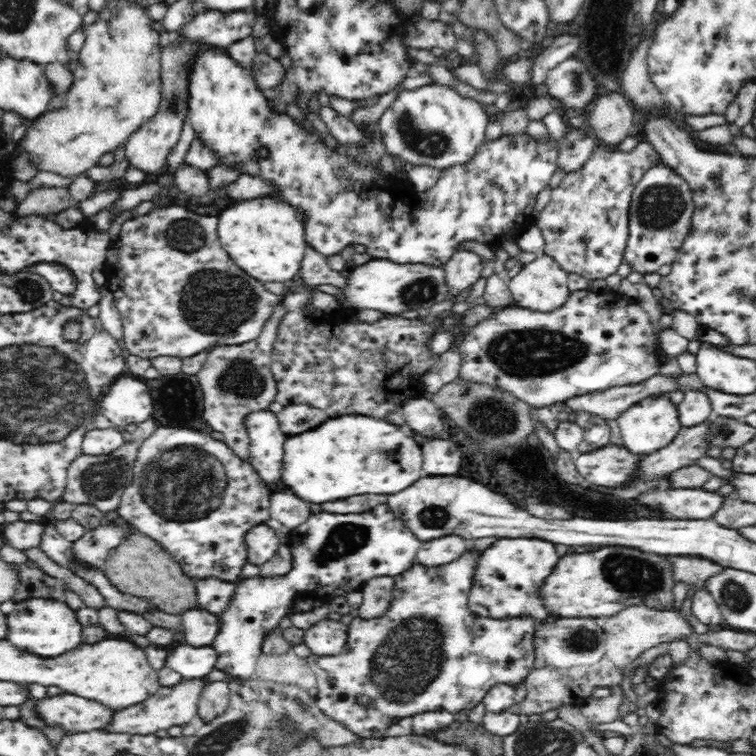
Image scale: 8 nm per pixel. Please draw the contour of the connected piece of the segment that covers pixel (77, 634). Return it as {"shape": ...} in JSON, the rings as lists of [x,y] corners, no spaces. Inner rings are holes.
{"shape":[[[26,600],[16,604],[18,608],[9,613],[10,642],[20,650],[39,658],[59,658],[77,650],[82,645],[82,626],[78,620],[77,612],[70,609],[64,602],[53,600]],[[30,602],[30,604],[26,604]],[[22,606],[22,608],[20,608]]]}

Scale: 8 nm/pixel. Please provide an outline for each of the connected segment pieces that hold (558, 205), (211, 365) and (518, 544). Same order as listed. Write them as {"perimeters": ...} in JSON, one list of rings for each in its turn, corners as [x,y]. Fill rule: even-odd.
{"perimeters":[[[[640,142],[630,152],[622,152],[617,148],[612,150],[603,143],[594,147],[586,162],[579,169],[567,172],[559,186],[552,189],[550,204],[536,223],[545,240],[543,252],[552,255],[568,274],[578,273],[587,280],[606,278],[614,274],[624,262],[622,251],[628,236],[629,204],[633,188],[643,172],[658,162],[660,160],[657,152],[645,142]]],[[[284,306],[274,307],[270,316],[266,319],[261,333],[241,345],[216,345],[207,351],[204,366],[198,374],[200,388],[204,392],[204,422],[214,428],[214,432],[224,435],[224,444],[228,446],[238,458],[249,462],[248,435],[244,432],[242,422],[244,416],[258,409],[268,409],[275,400],[275,380],[269,366],[274,348],[274,342],[278,338],[280,320],[286,316],[288,309]]],[[[542,538],[497,539],[487,550],[479,552],[474,560],[468,595],[471,615],[497,620],[525,618],[537,626],[556,622],[559,616],[546,603],[542,590],[563,558],[558,554],[557,546]]]]}

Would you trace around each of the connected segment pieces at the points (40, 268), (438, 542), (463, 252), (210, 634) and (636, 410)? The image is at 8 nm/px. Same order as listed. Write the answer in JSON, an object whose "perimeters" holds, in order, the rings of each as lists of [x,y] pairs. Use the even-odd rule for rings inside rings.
{"perimeters":[[[[58,261],[32,263],[31,265],[26,265],[24,270],[46,278],[53,290],[63,295],[72,294],[78,286],[74,271]]],[[[446,536],[423,542],[416,564],[422,568],[440,568],[457,562],[466,552],[466,542],[457,536]]],[[[456,249],[444,265],[446,275],[448,275],[448,283],[452,289],[450,299],[456,297],[460,291],[476,284],[482,276],[482,268],[484,268],[484,258],[480,254],[476,254],[473,249]]],[[[194,608],[184,609],[180,615],[193,643],[209,643],[220,634],[220,619],[214,614]]],[[[656,396],[656,398],[646,398],[639,404],[634,404],[625,412],[622,412],[617,419],[620,433],[622,433],[622,442],[631,452],[650,456],[654,452],[668,446],[674,436],[678,434],[681,428],[678,423],[678,411],[676,406],[666,396]]]]}

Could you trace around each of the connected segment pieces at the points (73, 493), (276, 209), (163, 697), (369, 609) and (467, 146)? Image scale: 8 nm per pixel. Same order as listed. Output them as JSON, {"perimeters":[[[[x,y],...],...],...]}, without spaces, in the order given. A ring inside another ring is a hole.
{"perimeters":[[[[152,422],[140,423],[138,429],[122,447],[102,455],[78,455],[68,468],[69,477],[67,490],[60,500],[70,503],[84,503],[96,505],[100,510],[107,512],[116,510],[122,502],[124,490],[132,484],[135,478],[135,466],[140,455],[143,443],[156,431]]],[[[258,197],[240,200],[218,216],[218,240],[230,258],[250,276],[261,283],[284,282],[296,276],[301,267],[305,239],[305,226],[300,213],[277,197]]],[[[199,679],[183,680],[172,686],[161,688],[155,696],[140,704],[113,712],[109,719],[99,728],[103,734],[126,734],[130,736],[154,735],[158,730],[172,728],[181,724],[189,723],[196,715],[196,701],[198,694],[202,692],[204,684]]],[[[394,577],[372,578],[366,584],[364,616],[368,620],[384,618],[392,608],[394,594],[396,594],[396,579]]],[[[434,84],[424,85],[414,90],[404,90],[398,94],[391,107],[383,112],[376,122],[380,141],[385,148],[384,152],[392,158],[398,158],[404,162],[410,162],[413,166],[433,166],[442,171],[453,166],[464,166],[474,158],[478,148],[485,143],[484,132],[490,118],[484,116],[481,111],[482,104],[478,104],[469,98],[460,98],[452,90],[445,86]]]]}

